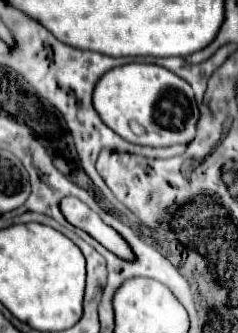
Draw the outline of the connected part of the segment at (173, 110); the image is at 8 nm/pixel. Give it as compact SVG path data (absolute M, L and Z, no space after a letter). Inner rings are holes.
M127 63L107 71L93 89L93 107L101 121L119 137L149 147L167 147L175 143L187 145L193 141L199 121L191 85L165 67L147 63ZM131 121L135 121L137 127L131 127Z

